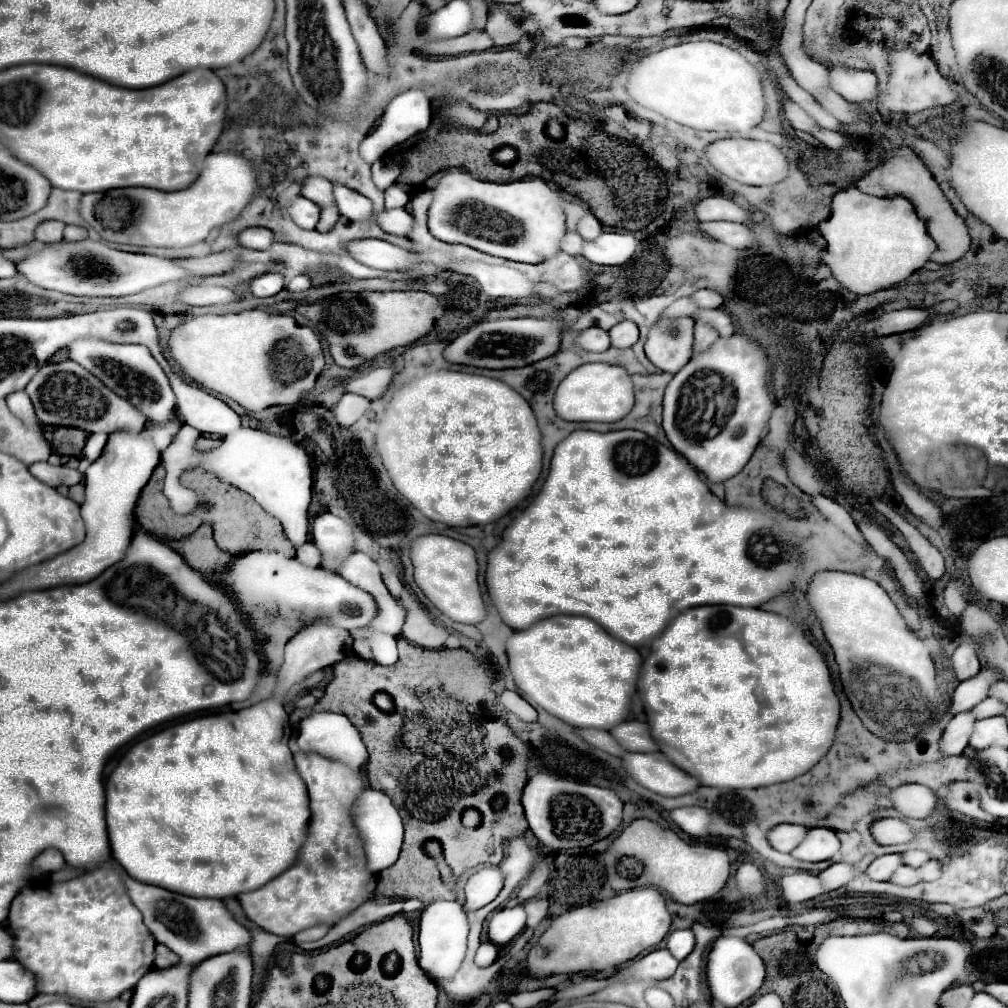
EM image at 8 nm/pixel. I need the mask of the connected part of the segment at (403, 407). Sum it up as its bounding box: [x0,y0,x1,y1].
[374,370,542,526]

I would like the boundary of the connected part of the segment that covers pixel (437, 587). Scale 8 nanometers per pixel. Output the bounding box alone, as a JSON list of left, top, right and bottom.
[410,534,486,624]

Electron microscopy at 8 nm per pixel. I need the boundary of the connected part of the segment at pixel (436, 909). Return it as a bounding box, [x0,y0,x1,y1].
[418,900,468,982]

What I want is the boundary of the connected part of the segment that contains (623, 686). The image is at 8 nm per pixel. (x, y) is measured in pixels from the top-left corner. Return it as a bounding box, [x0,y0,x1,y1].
[506,614,642,730]

